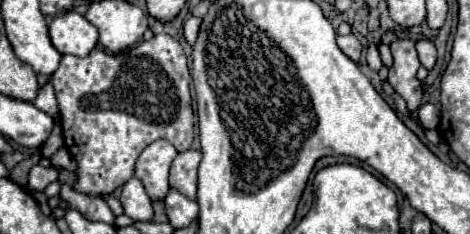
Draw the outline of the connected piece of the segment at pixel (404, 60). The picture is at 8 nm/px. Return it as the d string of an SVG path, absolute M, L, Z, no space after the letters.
M396 40L390 46L394 56L394 66L390 68L390 86L406 100L410 114L414 114L422 104L422 84L416 80L416 70L420 60L412 40Z

